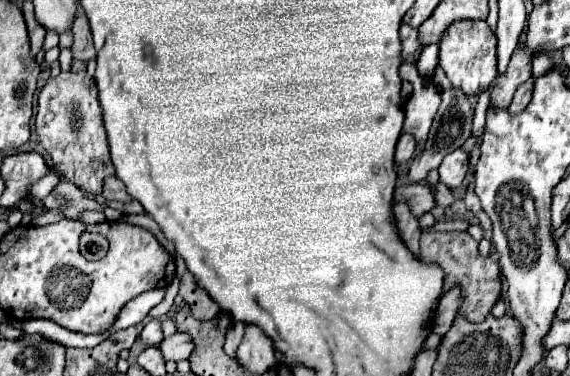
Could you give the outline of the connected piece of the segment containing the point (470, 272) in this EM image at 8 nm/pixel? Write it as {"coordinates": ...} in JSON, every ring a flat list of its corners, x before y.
{"coordinates":[[426,231,422,235,422,261,432,261,440,263,440,267,446,273,446,285,444,291,452,289,456,283,462,285,462,295,464,295,464,305,460,311,472,321,480,323,494,307,494,303,500,297,500,263,498,263,498,253,492,251,488,257,478,257,478,241,474,241,468,233,438,233,438,231]]}

